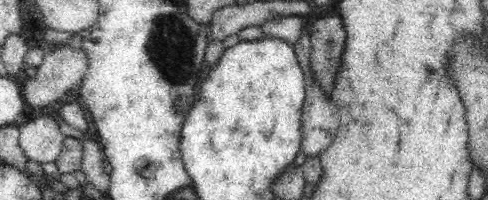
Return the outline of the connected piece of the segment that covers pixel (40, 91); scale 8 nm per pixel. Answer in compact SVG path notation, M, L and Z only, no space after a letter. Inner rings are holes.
M66 44L47 49L43 62L23 84L23 90L20 93L24 104L31 106L31 108L43 108L53 104L55 100L61 99L63 94L69 92L71 88L74 88L83 80L86 68L87 59L85 58L83 48L71 49Z

